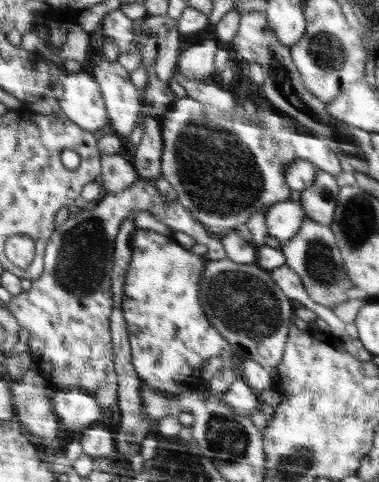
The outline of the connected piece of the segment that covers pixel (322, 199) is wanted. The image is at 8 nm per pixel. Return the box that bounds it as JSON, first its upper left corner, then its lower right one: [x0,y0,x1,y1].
[300,169,341,226]

